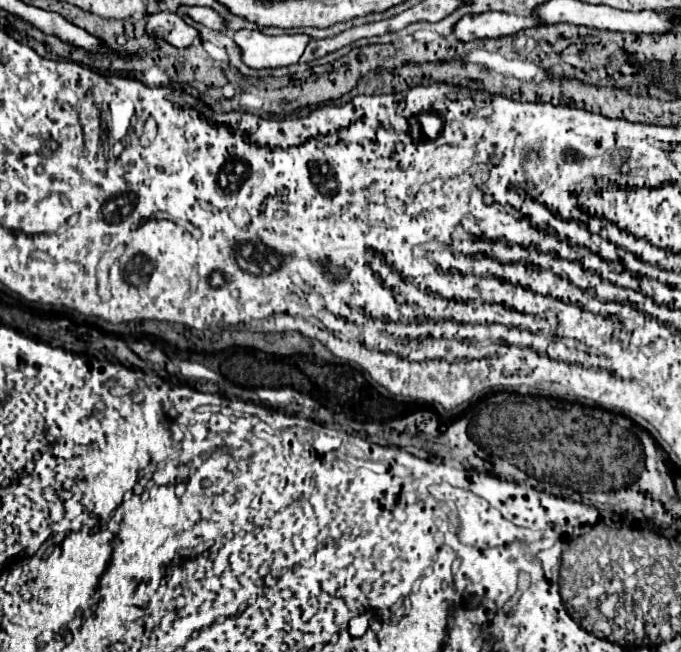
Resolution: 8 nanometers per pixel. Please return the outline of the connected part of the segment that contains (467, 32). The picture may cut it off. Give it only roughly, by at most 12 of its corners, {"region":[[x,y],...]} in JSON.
{"region":[[506,12],[464,16],[454,26],[462,42],[514,36],[542,26],[538,16]]}

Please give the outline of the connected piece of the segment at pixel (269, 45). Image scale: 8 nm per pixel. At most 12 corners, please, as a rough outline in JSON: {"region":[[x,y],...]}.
{"region":[[234,32],[256,70],[296,64],[312,38]]}

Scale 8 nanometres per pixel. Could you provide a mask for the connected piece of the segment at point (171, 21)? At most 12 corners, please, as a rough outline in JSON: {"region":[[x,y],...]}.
{"region":[[174,12],[148,16],[146,30],[176,48],[200,36]]}

